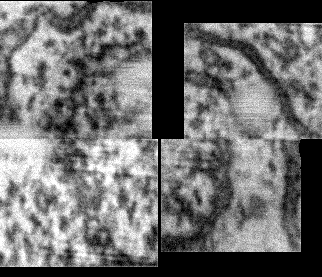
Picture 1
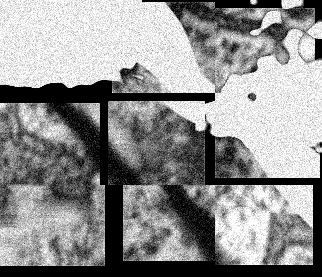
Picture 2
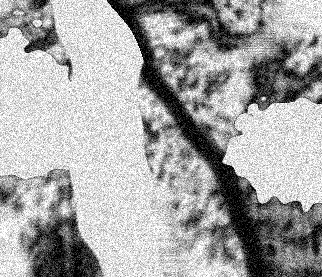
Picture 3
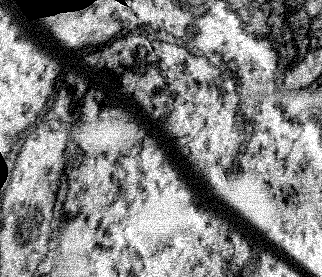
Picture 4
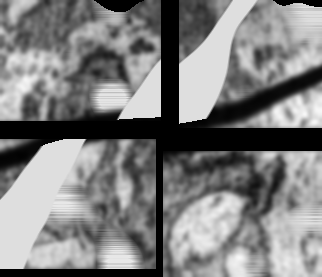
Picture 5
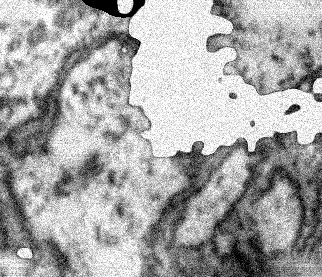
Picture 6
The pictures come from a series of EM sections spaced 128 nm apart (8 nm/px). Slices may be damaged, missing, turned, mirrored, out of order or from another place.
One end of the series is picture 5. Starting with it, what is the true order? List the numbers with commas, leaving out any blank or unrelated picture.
5, 6, 3, 2, 1, 4

